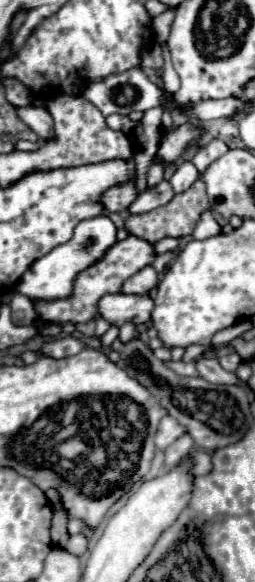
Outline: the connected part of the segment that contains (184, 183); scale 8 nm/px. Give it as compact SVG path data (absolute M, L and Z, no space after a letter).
M182 162L176 168L174 176L170 178L170 184L172 184L174 192L184 192L184 190L188 190L198 180L198 176L200 174L198 174L198 170L196 170L196 166L192 162Z

